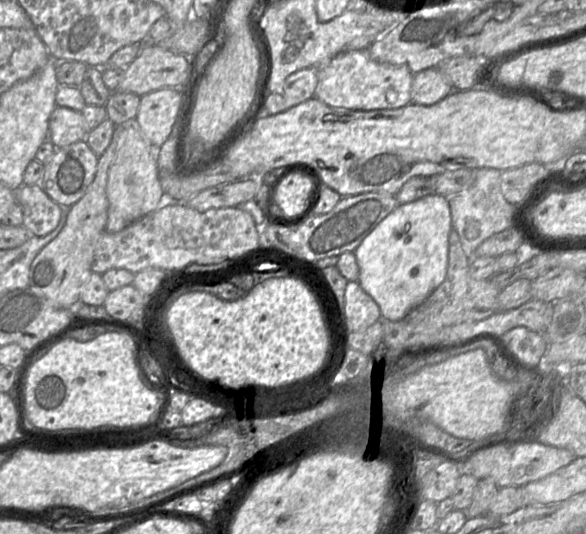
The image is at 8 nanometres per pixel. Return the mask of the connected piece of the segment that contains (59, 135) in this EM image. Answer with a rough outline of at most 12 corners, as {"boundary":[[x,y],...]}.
{"boundary":[[56,106],[49,140],[56,149],[86,140],[82,113]]}

